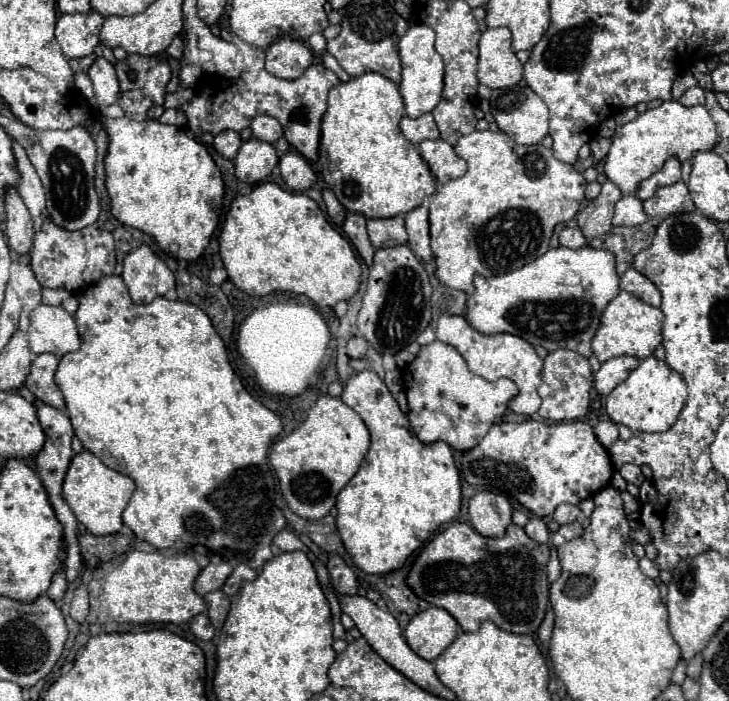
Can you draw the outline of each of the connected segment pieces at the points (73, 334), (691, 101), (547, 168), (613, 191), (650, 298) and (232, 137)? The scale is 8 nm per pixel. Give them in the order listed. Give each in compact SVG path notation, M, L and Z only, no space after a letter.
M40 304L30 316L26 338L34 354L52 352L60 358L66 352L80 348L74 316L60 306Z
M694 86L694 88L688 88L684 92L684 96L680 98L680 102L684 106L698 106L698 104L704 104L704 90L700 86Z
M474 130L460 136L454 150L468 162L468 172L440 184L430 200L432 252L440 282L472 292L474 274L510 272L542 256L554 228L578 214L586 180L572 164L560 162L550 148L520 146L500 130Z
M606 180L602 186L602 194L596 200L588 202L588 206L582 208L578 214L578 226L586 238L590 240L598 238L612 228L614 204L620 198L622 198L620 188L612 180Z
M628 268L622 276L620 276L620 288L642 298L644 302L652 304L652 306L660 306L662 302L662 296L660 296L660 290L646 278L642 276L638 270L634 268Z
M224 130L224 132L216 134L216 138L214 138L214 148L216 148L222 156L226 156L226 158L232 160L232 158L238 154L240 142L242 142L242 138L240 138L238 132L234 132L234 130Z

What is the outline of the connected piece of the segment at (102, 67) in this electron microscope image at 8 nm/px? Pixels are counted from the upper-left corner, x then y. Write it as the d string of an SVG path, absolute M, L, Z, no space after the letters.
M98 56L96 62L88 70L88 76L94 84L94 92L96 92L100 106L104 108L108 104L114 104L118 98L118 78L116 78L114 64L108 62L106 58Z

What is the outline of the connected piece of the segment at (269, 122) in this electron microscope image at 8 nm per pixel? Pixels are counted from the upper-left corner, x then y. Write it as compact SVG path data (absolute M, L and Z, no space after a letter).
M258 114L252 124L250 124L250 130L254 132L256 138L260 140L266 140L266 142L276 142L280 136L282 136L282 126L276 118L268 116L268 114Z

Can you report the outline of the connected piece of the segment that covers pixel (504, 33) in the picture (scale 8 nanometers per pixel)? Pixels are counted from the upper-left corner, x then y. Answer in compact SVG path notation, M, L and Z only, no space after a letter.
M488 28L480 38L478 80L490 88L508 88L522 78L522 62L512 50L508 28Z

